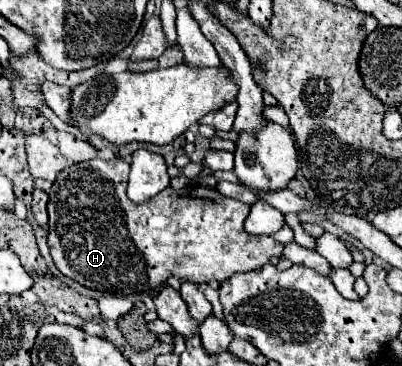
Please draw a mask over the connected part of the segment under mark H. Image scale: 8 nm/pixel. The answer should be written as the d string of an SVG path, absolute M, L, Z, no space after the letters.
M93 158L93 160L85 160L85 162L79 162L79 164L73 164L71 168L63 170L59 174L59 178L53 182L51 190L49 190L49 204L47 204L47 210L49 210L49 234L47 234L47 244L49 244L49 252L51 252L51 258L53 262L57 264L57 268L73 278L75 282L87 286L87 288L93 288L93 290L99 290L99 292L111 292L111 294L133 294L133 292L149 292L149 294L155 294L161 290L161 286L167 282L169 276L177 276L179 280L191 280L191 282L197 282L197 284L207 284L211 280L217 280L217 282L223 282L227 280L229 276L237 274L237 272L249 272L249 270L257 270L261 266L265 266L267 262L271 262L273 258L279 258L283 254L283 244L281 242L275 242L271 236L251 236L245 232L243 228L243 222L249 214L249 204L245 202L239 202L239 200L233 200L233 198L225 198L221 196L215 188L213 188L213 198L199 198L199 196L193 196L191 192L195 190L193 188L185 188L185 190L173 190L171 186L167 186L167 190L161 190L155 198L151 198L151 202L143 202L143 204L135 204L127 198L127 178L129 178L129 162L125 162L123 158L111 158L111 160L101 160L101 158Z

